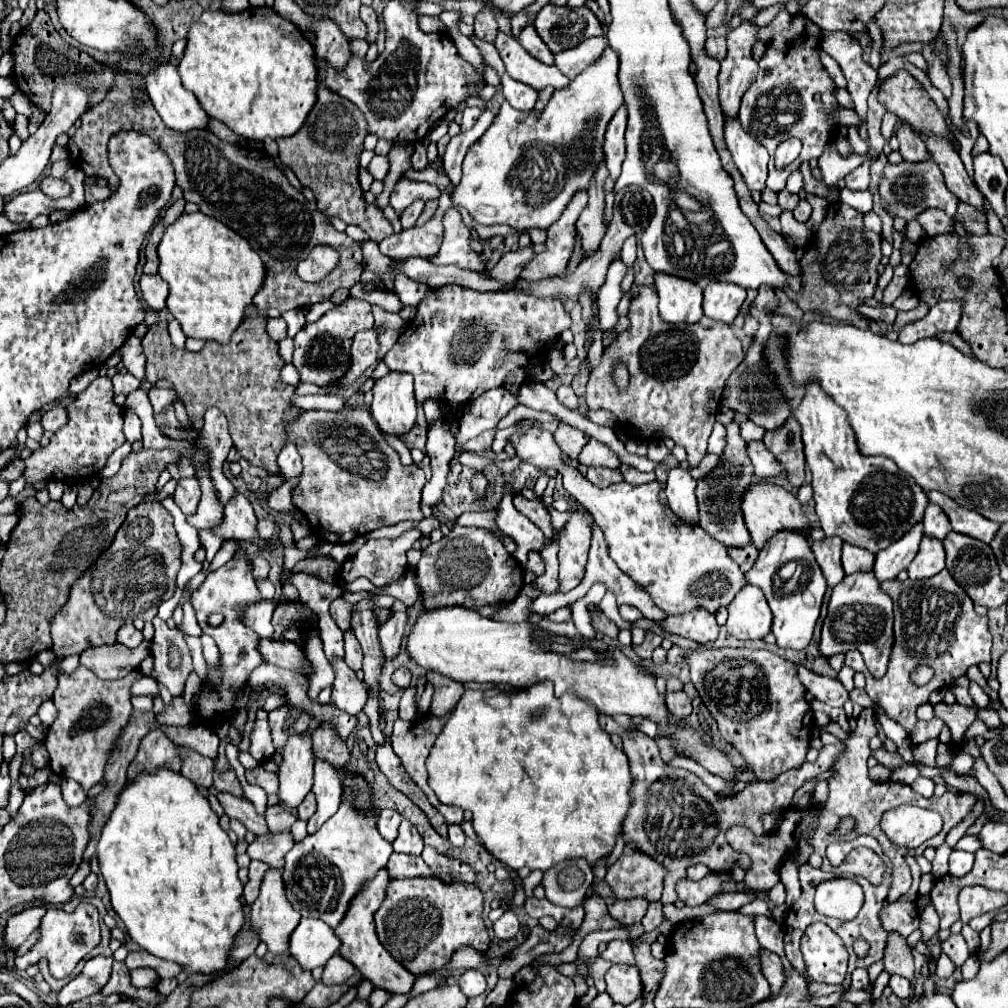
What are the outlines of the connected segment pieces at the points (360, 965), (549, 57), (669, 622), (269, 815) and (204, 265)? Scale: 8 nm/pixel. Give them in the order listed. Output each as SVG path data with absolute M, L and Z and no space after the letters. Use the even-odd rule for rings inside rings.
M382 869L378 871L378 875L372 879L372 883L366 883L366 887L362 889L360 895L356 895L356 899L350 903L348 915L342 919L342 923L334 929L336 935L340 935L342 947L340 947L340 955L344 959L348 959L350 963L354 963L354 967L358 971L362 971L362 975L374 983L374 987L380 987L388 993L410 993L416 975L408 973L378 941L376 929L374 929L374 913L376 907L380 907L382 899L384 899L384 885L388 885L388 871Z
M528 25L526 29L522 29L518 43L538 61L546 63L546 65L554 65L554 55L548 51L548 47L544 47L544 43L540 43L540 37L536 35L536 29L532 25Z
M690 611L688 615L668 615L664 619L664 629L672 635L688 637L698 643L712 643L718 637L718 623L708 611Z
M280 803L278 805L268 805L264 817L266 817L266 825L272 833L288 831L292 827L292 823L296 821L296 817L292 817L292 813L286 807L282 807Z
M180 215L160 241L160 277L168 283L170 295L166 307L180 321L186 337L228 343L244 319L244 309L260 291L266 267L250 243L228 229L224 223L204 215Z

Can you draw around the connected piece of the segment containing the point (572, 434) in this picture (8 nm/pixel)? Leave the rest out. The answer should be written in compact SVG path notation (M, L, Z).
M560 423L558 429L556 429L556 433L554 433L554 439L556 439L558 447L562 449L562 453L568 459L576 461L578 455L580 455L580 451L582 451L582 447L590 441L590 435L584 433L584 431L580 431L580 429L576 429L576 427Z

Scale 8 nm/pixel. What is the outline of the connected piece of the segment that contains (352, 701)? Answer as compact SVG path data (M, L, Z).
M344 659L332 661L332 667L336 671L332 685L332 703L336 703L336 707L340 707L342 711L348 711L350 715L358 715L368 701L364 683L356 677L356 673L352 673L350 667L346 667Z

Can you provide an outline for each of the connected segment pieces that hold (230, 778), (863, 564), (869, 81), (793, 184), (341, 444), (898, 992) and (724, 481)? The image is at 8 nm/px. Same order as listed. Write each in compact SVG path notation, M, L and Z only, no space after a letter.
M214 771L214 787L216 787L218 791L232 791L234 795L244 797L242 787L240 787L240 783L238 783L238 779L236 779L236 773L232 773L232 771L224 771L224 773Z
M844 543L844 547L842 547L842 567L844 567L846 575L856 573L856 571L872 571L874 559L876 559L874 553L860 549L856 545Z
M824 31L820 45L840 65L848 81L848 93L852 95L856 113L860 113L860 117L866 117L866 99L878 81L878 73L862 59L862 47L858 39L840 33L828 35L828 31Z
M792 171L792 175L790 175L788 181L786 181L786 191L790 191L790 193L798 193L802 187L804 187L802 173L800 173L800 171Z
M344 405L342 411L302 411L286 429L288 443L296 443L298 453L302 455L304 471L300 475L298 485L292 489L294 505L304 513L310 531L324 543L350 543L356 535L370 533L374 529L396 525L400 521L422 521L424 515L420 511L420 493L426 483L424 471L416 465L404 467L400 463L398 453L384 441L376 421L372 419L368 409L358 405Z
M892 975L890 977L890 989L894 991L894 995L898 999L908 999L912 995L912 985L908 979L900 977L900 975Z
M736 421L726 425L726 447L720 455L718 465L696 483L696 499L700 507L700 527L726 547L750 545L750 531L742 515L742 495L754 483L754 467L746 453L746 443L740 439L740 427Z

